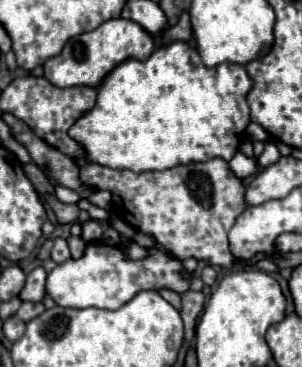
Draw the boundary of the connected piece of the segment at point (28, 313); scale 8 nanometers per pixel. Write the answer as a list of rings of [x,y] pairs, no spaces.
[[[30,301],[30,303],[22,303],[16,315],[18,315],[22,321],[28,323],[30,319],[38,317],[42,311],[44,311],[44,305],[42,305],[42,303],[32,303],[32,301]]]

